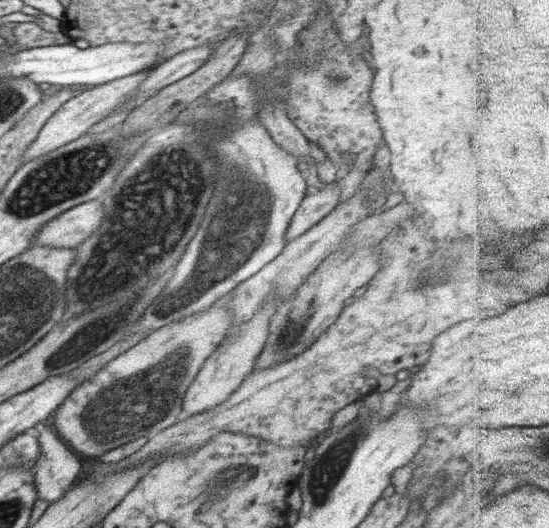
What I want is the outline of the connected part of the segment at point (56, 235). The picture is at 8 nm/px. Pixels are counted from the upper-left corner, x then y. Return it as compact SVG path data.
M101 200L83 202L47 221L34 236L32 244L49 248L74 248L99 228L103 218L105 208Z

